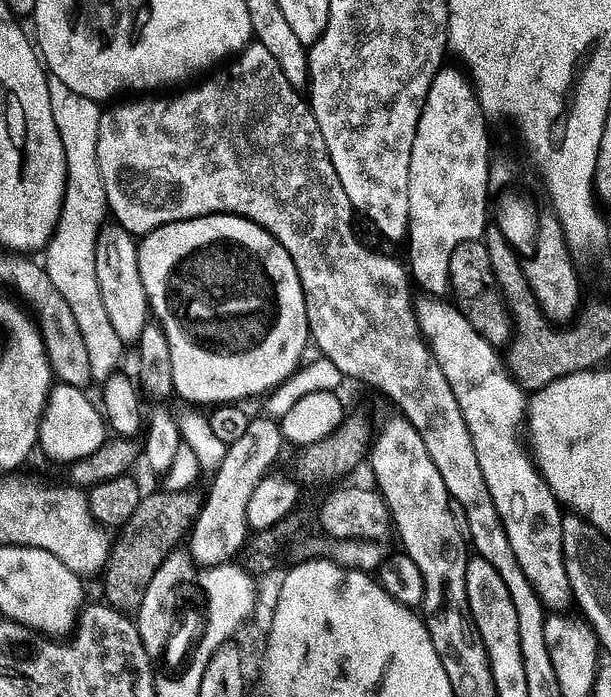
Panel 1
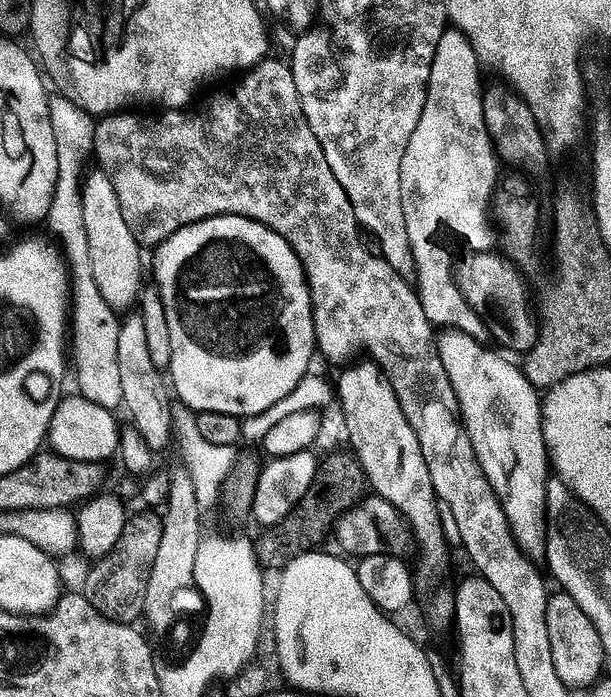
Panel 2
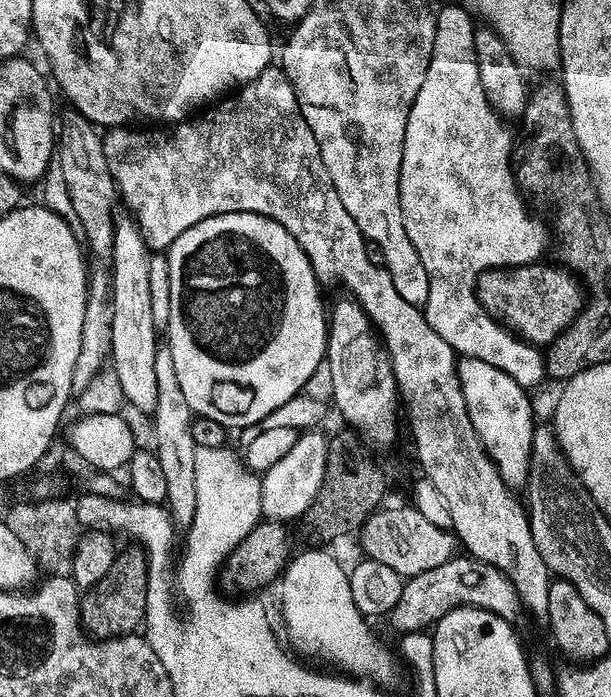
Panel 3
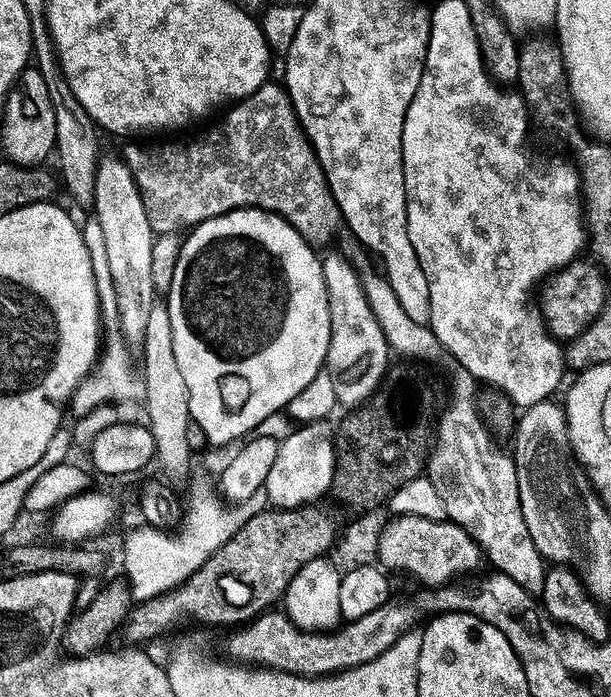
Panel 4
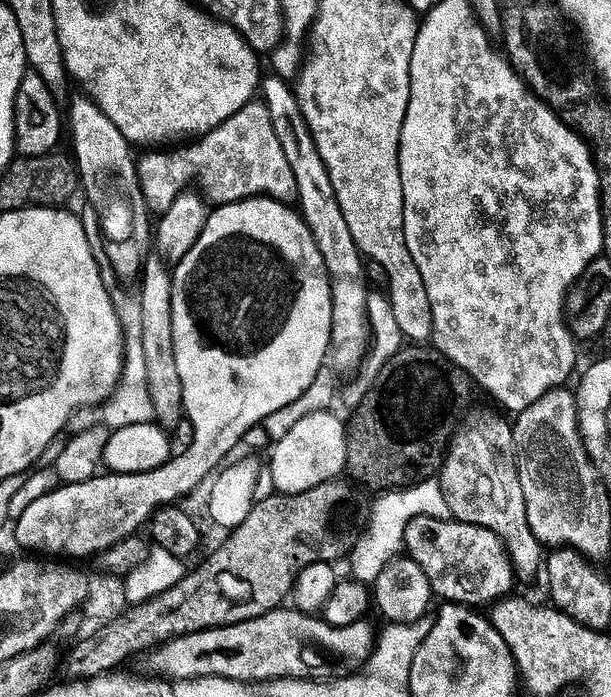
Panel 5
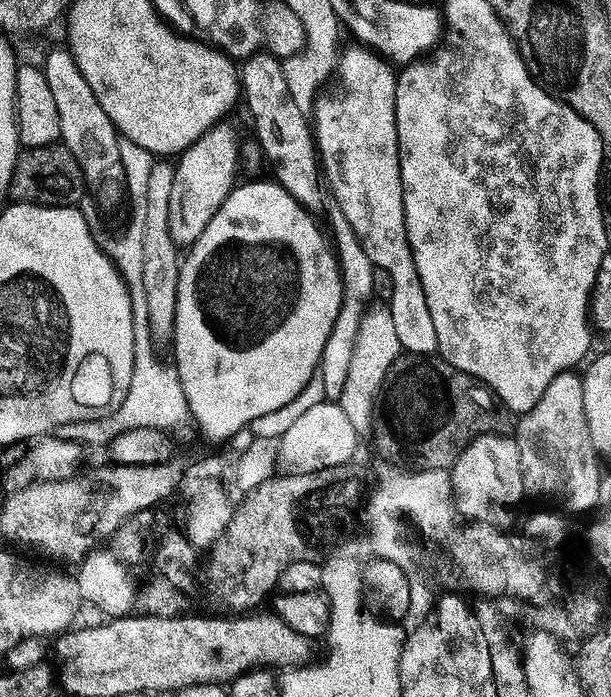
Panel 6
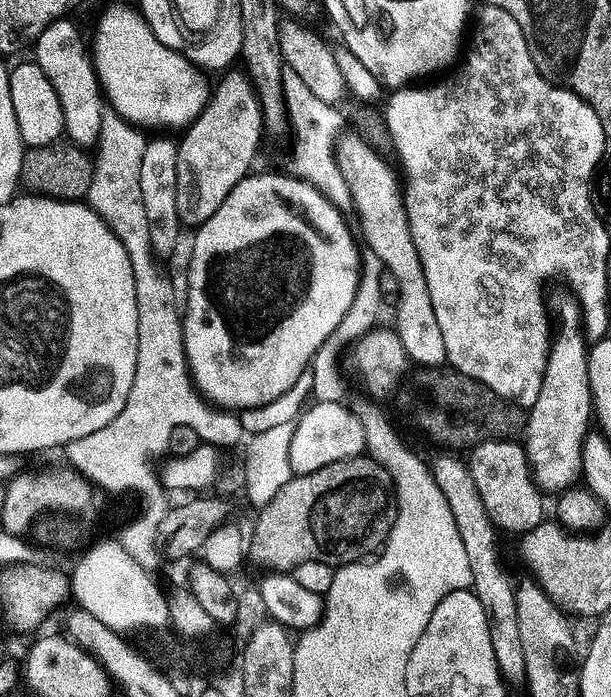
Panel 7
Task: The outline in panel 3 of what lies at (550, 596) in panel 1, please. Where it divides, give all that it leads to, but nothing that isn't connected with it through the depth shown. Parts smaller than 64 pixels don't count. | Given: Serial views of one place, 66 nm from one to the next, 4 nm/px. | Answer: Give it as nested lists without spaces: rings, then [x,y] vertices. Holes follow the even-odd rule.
[[[464,358],[459,361],[459,366],[466,410],[481,446],[509,488],[523,489],[528,483],[532,443],[538,427],[536,416],[532,413],[532,400],[528,397],[531,395],[525,388],[518,386],[518,382],[510,378],[510,374],[502,374],[502,370],[486,366],[486,362]]]

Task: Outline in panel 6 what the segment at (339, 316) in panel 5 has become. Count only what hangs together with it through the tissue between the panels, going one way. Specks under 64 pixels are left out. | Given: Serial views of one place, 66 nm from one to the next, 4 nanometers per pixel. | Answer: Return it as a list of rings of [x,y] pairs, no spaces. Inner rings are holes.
[[[267,50],[257,51],[256,55],[243,61],[240,82],[243,103],[248,103],[248,112],[256,123],[256,134],[264,152],[272,163],[277,164],[275,179],[302,207],[313,214],[320,214],[324,208],[326,188],[322,183],[314,130],[309,117],[298,110],[291,97],[281,61]]]

